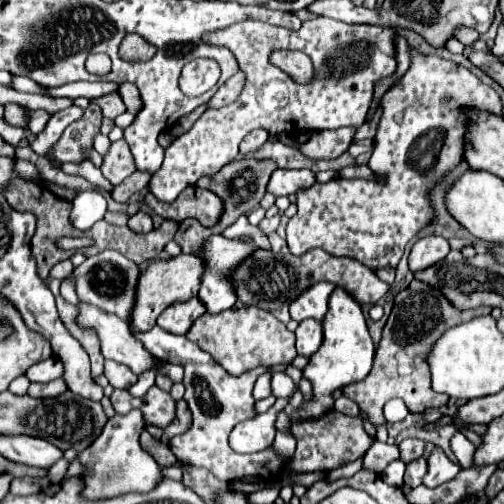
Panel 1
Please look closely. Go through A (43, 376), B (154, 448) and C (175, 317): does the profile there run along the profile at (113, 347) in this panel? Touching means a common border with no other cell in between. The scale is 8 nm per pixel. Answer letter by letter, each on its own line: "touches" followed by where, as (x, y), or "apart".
A: apart
B: apart
C: apart

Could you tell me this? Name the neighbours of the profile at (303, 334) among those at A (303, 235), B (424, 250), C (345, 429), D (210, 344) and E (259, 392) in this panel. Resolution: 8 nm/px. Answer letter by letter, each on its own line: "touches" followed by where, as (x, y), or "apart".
A: apart
B: apart
C: apart
D: touches (295, 343)
E: apart

